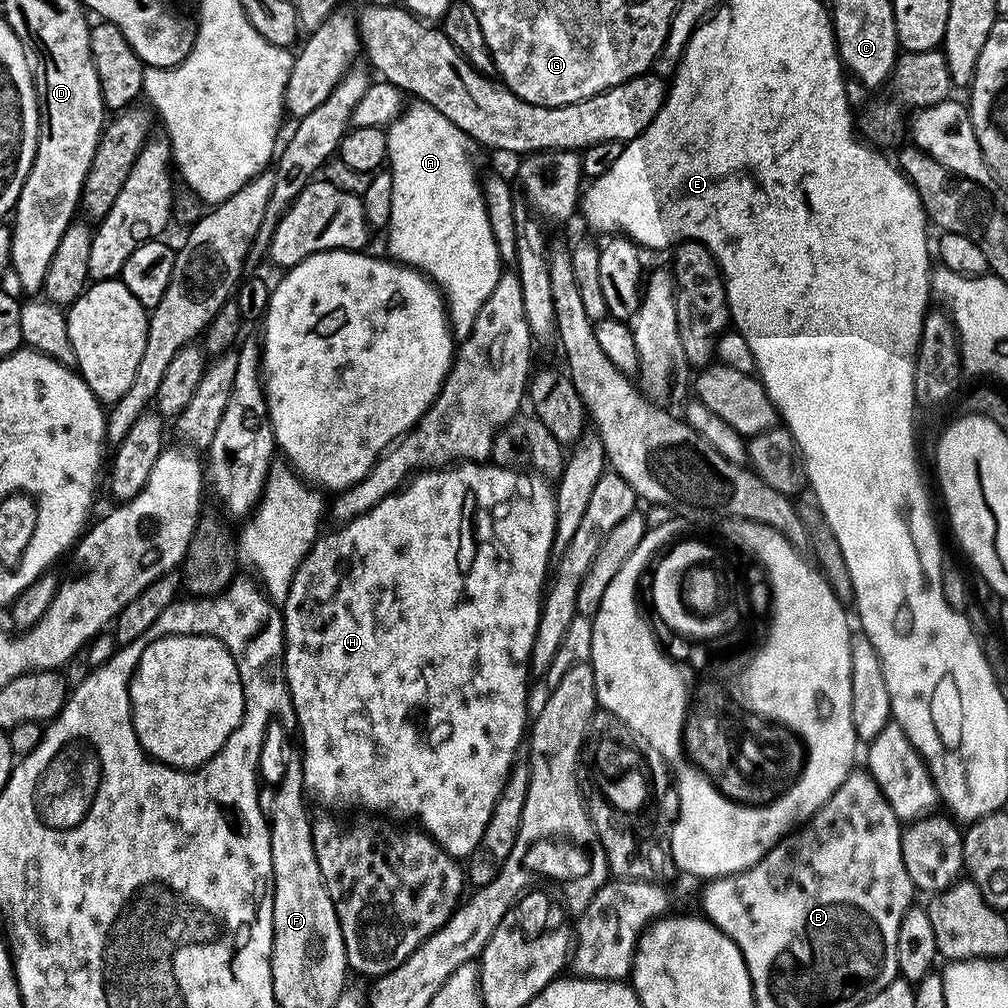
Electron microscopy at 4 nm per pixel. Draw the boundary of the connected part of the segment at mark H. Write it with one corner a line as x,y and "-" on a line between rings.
460,462
455,466
445,466
439,470
424,470
413,475
399,490
391,492
386,498
382,498
373,508
366,510
360,516
351,517
336,528
333,532
325,531
317,535
307,554
302,558
294,578
290,582
290,590
286,594
286,602
282,605
284,617
284,654
282,657
283,673
288,685
290,708
296,711
296,720
300,723
300,732
304,735
304,748
302,747
302,759
304,769
304,787
309,793
321,796
328,804
336,804
343,796
357,796
364,808
372,812
393,812
396,816
413,816
423,831
427,832
449,856
466,858
478,846
482,838
482,830
486,828
486,822
490,820
490,814
500,797
500,791
504,788
504,781
508,777
514,761
517,759
516,747
521,747
526,736
526,721
528,716
528,680
530,681
529,656
532,644
535,642
536,627
539,625
542,603
542,591
546,586
544,574
550,568
548,555
554,552
556,539
556,501
550,488
531,480
529,473
517,470
512,466
497,466
491,462

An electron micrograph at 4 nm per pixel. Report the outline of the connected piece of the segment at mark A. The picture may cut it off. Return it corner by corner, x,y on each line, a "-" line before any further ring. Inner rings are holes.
413,99
411,103
412,105
409,108
407,105
400,115
391,121
386,128
386,168
390,173
391,181
391,188
388,194
388,218
386,221
386,227
388,227
388,248
392,251
394,259
401,260
401,265
415,268
417,272
427,277
439,289
443,299
446,301
446,313
451,327
457,333
467,334
472,331
472,323
476,320
476,313
480,311
481,306
487,302
492,293
492,284
494,282
492,271
502,266
502,259
498,252
495,238
491,234
491,226
487,216
488,207
485,204
478,180
476,184
476,172
472,169
471,158
468,157
468,147
470,147
468,137
464,133
459,132
445,116
438,114
438,110
434,110
434,106
430,106
424,100

